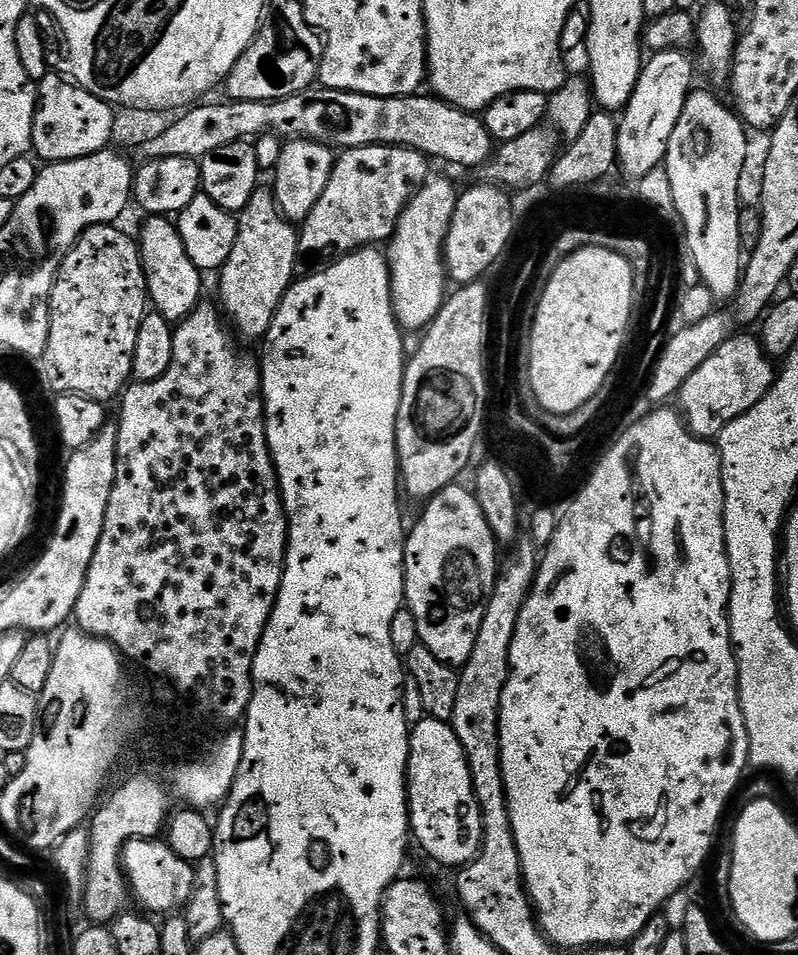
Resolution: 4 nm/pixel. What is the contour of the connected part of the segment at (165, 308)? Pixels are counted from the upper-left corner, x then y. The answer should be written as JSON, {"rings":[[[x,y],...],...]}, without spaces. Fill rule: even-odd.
{"rings":[[[148,216],[141,226],[138,239],[140,245],[140,261],[144,263],[144,274],[148,277],[148,299],[155,311],[173,322],[187,320],[196,305],[201,303],[200,269],[190,262],[186,254],[186,246],[182,246],[180,231],[171,219],[163,216]]]}

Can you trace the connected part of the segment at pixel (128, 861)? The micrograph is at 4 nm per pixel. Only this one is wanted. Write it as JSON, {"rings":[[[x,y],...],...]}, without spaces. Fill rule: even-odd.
{"rings":[[[138,838],[124,843],[124,853],[120,855],[124,876],[128,880],[128,891],[131,899],[141,904],[141,909],[163,914],[180,914],[185,911],[190,902],[190,894],[194,894],[194,874],[196,865],[186,858],[178,858],[167,839]]]}

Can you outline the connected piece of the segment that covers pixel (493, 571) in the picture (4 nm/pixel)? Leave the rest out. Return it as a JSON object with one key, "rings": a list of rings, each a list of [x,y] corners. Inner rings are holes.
{"rings":[[[460,482],[452,484],[427,501],[423,505],[424,513],[420,521],[413,528],[411,525],[404,541],[404,599],[407,611],[414,614],[419,643],[424,644],[426,650],[438,658],[438,662],[453,666],[463,666],[470,654],[474,654],[474,642],[478,642],[478,630],[482,626],[482,618],[486,618],[498,575],[498,541],[475,495],[469,489],[467,492],[462,485]]]}

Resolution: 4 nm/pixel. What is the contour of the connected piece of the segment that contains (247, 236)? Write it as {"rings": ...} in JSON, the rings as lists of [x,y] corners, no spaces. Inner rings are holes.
{"rings":[[[257,190],[238,213],[238,238],[218,273],[219,307],[241,341],[263,341],[267,337],[274,314],[278,314],[282,298],[294,283],[296,256],[298,260],[300,255],[297,225],[284,218],[271,191]]]}

